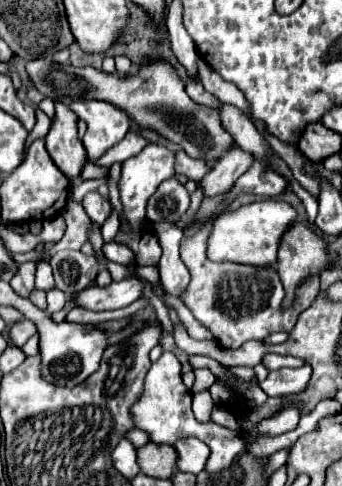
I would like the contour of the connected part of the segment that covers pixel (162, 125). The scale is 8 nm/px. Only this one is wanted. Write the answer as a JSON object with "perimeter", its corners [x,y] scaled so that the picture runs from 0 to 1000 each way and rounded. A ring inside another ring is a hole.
{"perimeter":[[[137,119],[79,128],[79,148],[126,198],[184,214],[254,202],[325,206],[330,214],[348,214],[406,259],[477,276],[488,288],[535,300],[553,321],[599,325],[611,337],[629,337],[681,296],[675,280],[664,280],[640,255],[635,226],[570,214],[547,198],[518,148],[488,128],[453,128],[442,140],[418,140],[418,148],[371,160],[342,160],[342,152],[307,152],[278,140],[219,140],[208,132],[184,136]]]}

